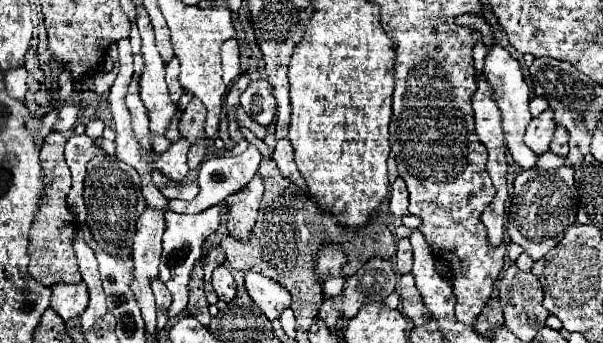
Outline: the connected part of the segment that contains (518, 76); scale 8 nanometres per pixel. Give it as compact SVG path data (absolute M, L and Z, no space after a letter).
M493 41L493 45L489 47L489 53L487 53L487 59L485 59L485 67L483 67L489 83L493 85L493 97L503 113L503 135L505 135L505 145L513 157L513 161L521 167L521 169L533 169L539 155L535 151L531 151L525 141L523 141L523 135L525 135L525 129L531 121L531 113L529 113L529 87L523 79L523 73L519 69L519 63L517 59L513 59L509 55L509 51L505 51L497 41Z

